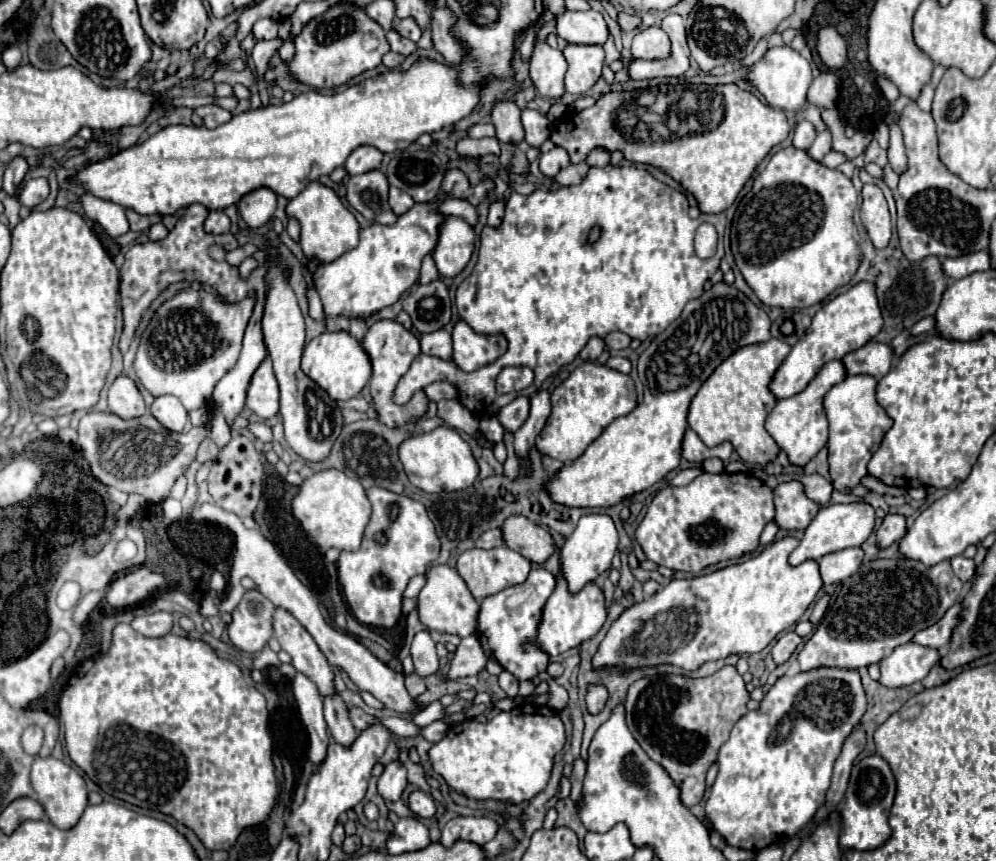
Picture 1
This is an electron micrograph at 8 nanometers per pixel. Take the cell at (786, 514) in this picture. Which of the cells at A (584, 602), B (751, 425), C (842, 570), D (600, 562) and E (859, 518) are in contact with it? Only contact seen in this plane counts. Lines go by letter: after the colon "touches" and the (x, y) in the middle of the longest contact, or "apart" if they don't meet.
A: apart
B: apart
C: apart
D: apart
E: touches (813, 518)

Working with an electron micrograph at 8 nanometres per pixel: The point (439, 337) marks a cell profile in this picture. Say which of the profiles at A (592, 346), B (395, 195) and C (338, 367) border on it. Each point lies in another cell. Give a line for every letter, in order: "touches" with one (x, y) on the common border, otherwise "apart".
A: apart
B: apart
C: apart

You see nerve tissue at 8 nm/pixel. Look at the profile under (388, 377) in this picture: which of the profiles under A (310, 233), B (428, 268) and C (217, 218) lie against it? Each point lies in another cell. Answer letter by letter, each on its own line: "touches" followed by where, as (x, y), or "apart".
A: apart
B: apart
C: apart

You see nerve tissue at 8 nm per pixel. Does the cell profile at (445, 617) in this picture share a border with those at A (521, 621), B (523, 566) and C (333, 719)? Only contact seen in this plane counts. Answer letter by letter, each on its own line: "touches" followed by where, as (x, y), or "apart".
A: touches (475, 617)
B: touches (466, 585)
C: apart

